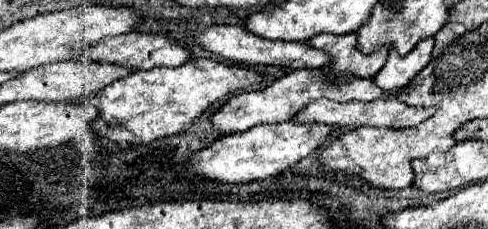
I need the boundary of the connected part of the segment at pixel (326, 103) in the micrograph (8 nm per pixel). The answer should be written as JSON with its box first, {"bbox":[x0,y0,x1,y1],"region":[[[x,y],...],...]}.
{"bbox":[294,98,436,128],"region":[[[318,98],[310,102],[294,120],[298,122],[322,122],[322,124],[334,124],[334,126],[388,126],[388,128],[404,128],[404,126],[416,126],[430,118],[436,112],[436,108],[414,108],[398,98],[386,98],[386,100],[374,100],[374,102],[334,102],[328,98]]]}

